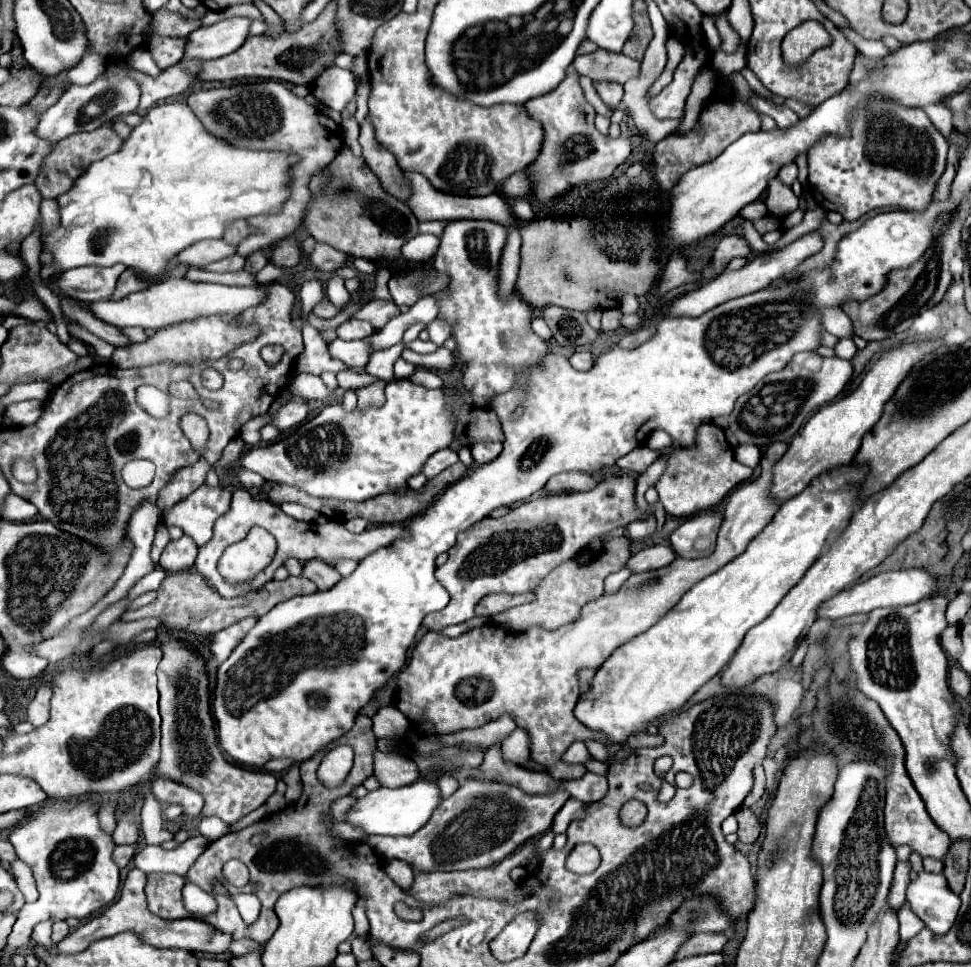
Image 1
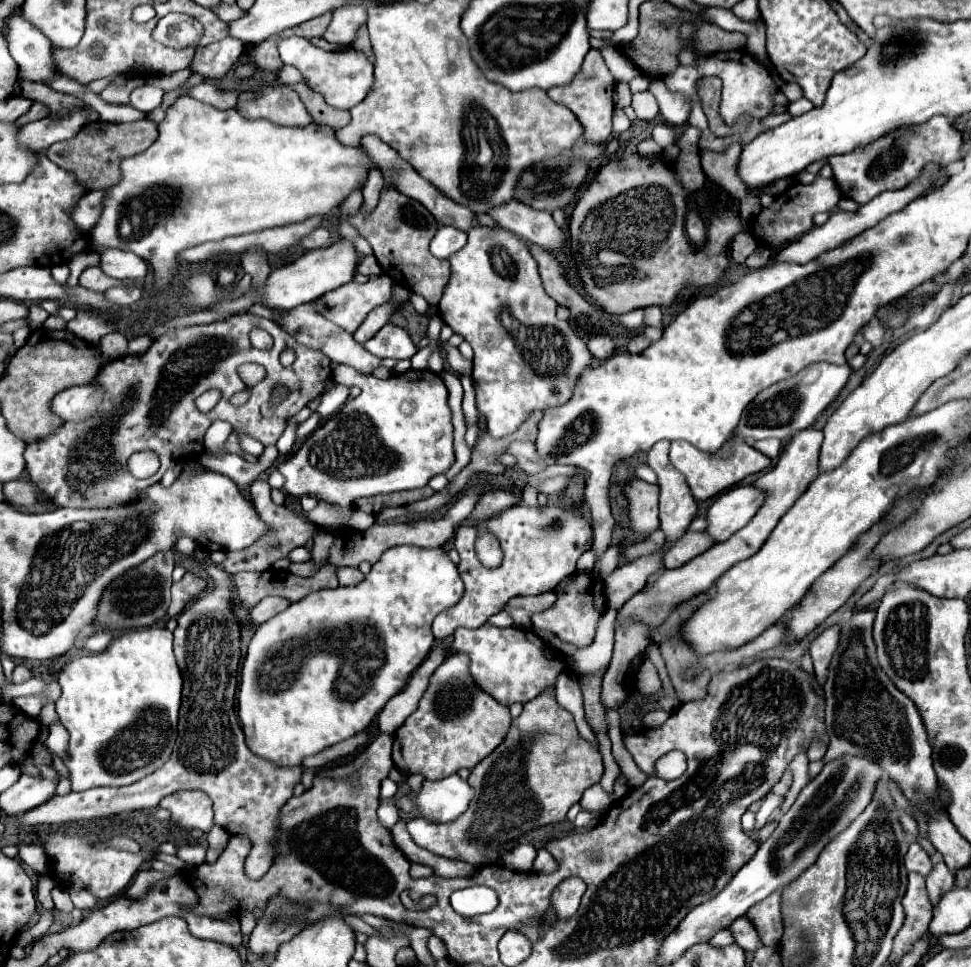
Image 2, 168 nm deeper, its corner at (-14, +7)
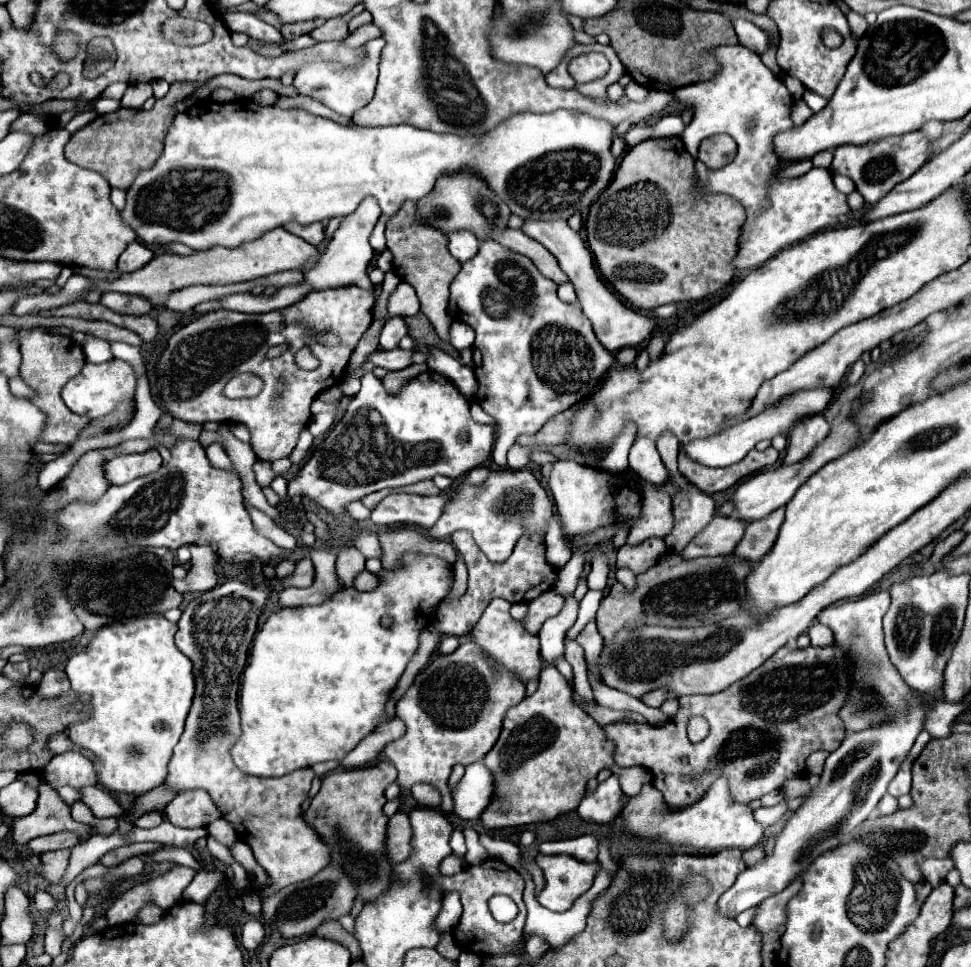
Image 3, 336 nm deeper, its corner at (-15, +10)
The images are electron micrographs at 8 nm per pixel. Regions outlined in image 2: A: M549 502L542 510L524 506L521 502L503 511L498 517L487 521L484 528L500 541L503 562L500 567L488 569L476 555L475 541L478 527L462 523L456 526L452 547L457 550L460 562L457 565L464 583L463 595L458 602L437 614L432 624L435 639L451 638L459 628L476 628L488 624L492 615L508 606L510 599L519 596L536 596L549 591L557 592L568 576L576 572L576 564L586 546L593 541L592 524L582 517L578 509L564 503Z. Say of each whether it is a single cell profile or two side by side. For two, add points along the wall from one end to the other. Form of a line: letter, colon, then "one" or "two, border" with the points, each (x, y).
A: one

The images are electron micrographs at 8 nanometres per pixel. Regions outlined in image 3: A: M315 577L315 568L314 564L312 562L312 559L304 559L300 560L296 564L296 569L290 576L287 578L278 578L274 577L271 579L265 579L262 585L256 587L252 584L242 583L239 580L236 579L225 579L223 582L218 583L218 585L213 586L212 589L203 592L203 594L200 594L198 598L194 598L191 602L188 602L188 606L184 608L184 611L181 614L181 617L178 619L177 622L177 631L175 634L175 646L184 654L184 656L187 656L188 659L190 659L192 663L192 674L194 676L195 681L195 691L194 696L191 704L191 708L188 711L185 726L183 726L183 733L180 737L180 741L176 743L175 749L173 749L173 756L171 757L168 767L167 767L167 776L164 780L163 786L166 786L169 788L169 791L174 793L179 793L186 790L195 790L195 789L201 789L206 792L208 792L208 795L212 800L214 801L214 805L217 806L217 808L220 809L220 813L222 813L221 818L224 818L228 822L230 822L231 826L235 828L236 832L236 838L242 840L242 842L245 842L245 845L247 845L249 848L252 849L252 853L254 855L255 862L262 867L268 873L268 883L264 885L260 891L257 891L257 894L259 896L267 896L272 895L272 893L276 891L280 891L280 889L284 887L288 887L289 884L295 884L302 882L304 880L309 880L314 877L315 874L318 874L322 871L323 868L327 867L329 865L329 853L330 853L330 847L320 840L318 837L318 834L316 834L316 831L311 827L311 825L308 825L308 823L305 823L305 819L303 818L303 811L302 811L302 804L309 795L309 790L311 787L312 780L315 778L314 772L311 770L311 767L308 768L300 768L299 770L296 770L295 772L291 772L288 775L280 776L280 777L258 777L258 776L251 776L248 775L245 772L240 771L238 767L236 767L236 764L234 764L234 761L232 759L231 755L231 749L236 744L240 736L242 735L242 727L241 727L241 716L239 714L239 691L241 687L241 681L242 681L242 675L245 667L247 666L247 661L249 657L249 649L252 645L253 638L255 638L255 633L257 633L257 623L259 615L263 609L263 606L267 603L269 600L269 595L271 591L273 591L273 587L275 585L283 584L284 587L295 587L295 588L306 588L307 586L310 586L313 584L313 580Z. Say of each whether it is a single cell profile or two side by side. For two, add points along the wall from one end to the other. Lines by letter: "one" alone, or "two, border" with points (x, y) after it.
A: one

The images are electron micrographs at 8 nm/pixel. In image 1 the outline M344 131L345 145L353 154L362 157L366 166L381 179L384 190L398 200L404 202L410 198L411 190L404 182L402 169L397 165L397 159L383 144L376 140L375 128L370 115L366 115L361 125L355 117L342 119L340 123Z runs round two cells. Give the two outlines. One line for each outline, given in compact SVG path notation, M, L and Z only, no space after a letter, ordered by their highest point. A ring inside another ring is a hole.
M366 115L360 125L359 142L362 158L366 166L381 179L384 190L398 200L404 202L410 198L411 190L404 182L402 169L397 165L397 159L383 144L376 140L375 128L370 115Z
M355 117L342 119L340 123L340 127L342 127L342 131L344 131L344 142L345 145L351 149L353 154L356 156L362 157L362 149L360 146L359 136L360 136L360 125L357 123Z

